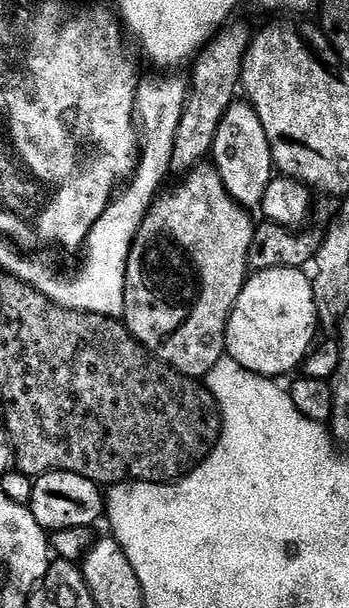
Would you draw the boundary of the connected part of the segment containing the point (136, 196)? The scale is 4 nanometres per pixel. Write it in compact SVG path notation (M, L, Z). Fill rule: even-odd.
M141 166L134 172L130 184L125 192L119 190L115 197L108 202L88 232L85 248L88 255L78 275L59 273L52 275L42 271L40 267L32 271L33 288L43 296L47 302L55 307L80 313L92 313L111 319L123 318L125 313L125 275L127 261L134 243L134 239L140 233L145 219L151 212L151 206L157 193L167 182L165 177L154 177L150 171Z

